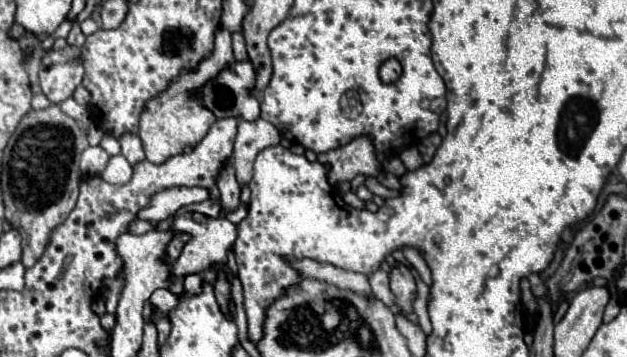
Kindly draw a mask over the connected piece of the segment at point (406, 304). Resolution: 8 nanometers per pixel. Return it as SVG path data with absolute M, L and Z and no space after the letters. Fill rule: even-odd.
M397 263L397 267L389 269L389 289L395 295L395 301L407 319L417 323L417 315L413 313L413 301L417 297L417 283L409 267Z

